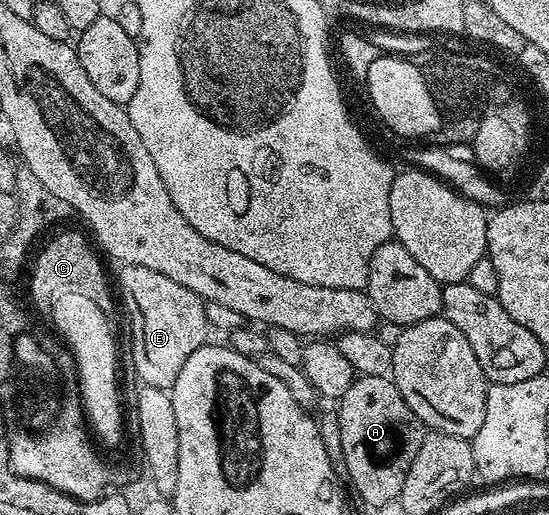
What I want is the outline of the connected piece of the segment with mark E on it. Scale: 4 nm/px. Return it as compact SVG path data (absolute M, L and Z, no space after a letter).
M121 265L119 269L118 294L123 309L124 306L128 309L128 322L132 325L132 366L143 385L171 391L174 380L178 380L178 372L182 372L182 364L186 364L186 360L190 360L190 356L194 356L194 352L198 352L198 348L209 341L210 327L204 311L205 301L190 292L190 288L182 288L178 280L170 280L170 276L162 276L162 272L154 272L154 268Z

